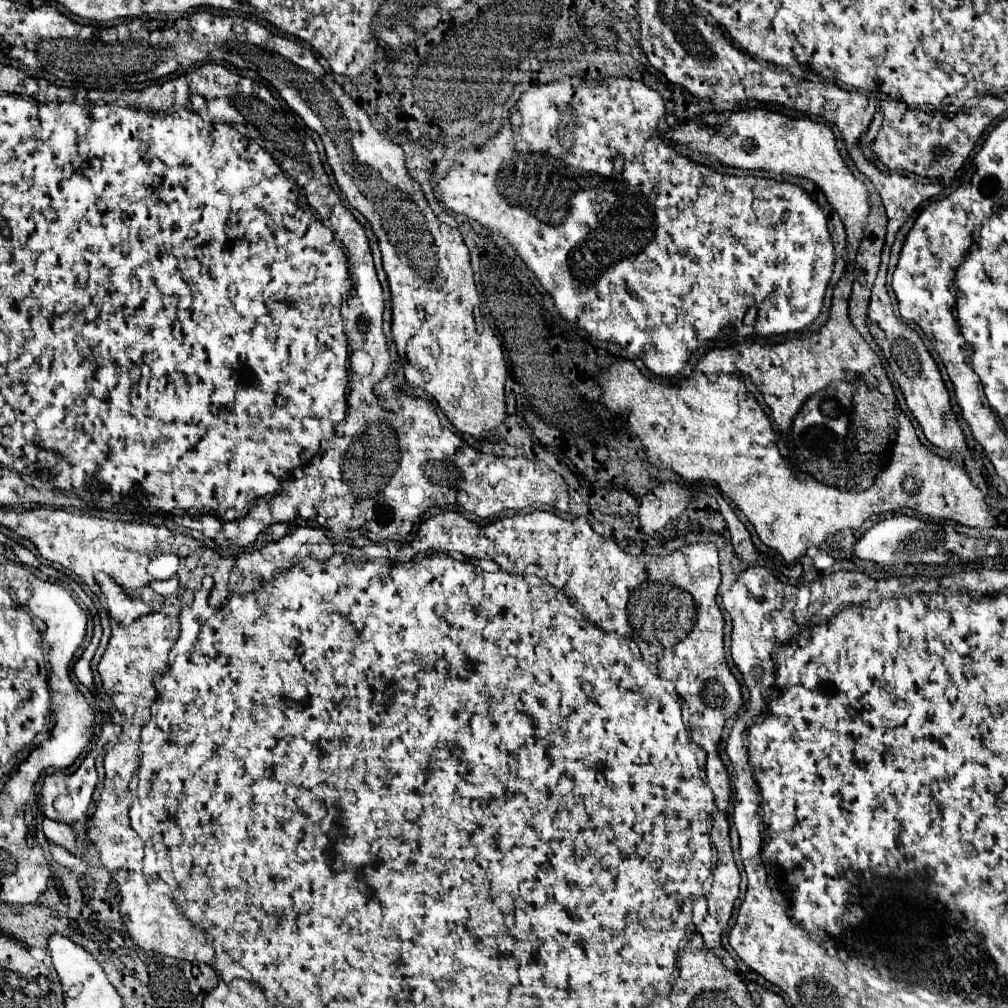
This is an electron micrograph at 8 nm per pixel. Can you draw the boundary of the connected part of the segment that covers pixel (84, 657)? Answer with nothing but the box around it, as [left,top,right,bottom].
[74,643,98,691]

